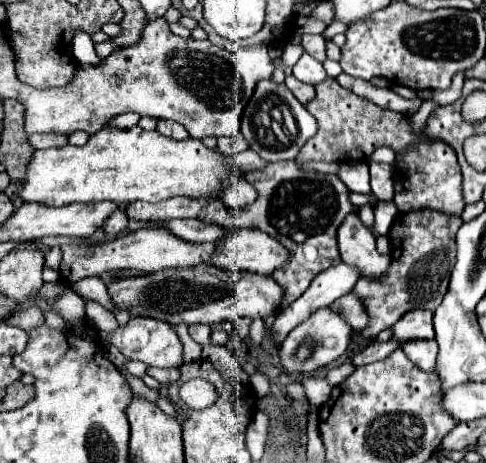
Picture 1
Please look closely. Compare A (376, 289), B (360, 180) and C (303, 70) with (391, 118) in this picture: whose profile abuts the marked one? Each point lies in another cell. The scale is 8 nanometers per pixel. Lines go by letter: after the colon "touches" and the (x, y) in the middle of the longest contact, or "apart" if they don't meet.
A: touches (432, 210)
B: touches (352, 160)
C: touches (322, 81)

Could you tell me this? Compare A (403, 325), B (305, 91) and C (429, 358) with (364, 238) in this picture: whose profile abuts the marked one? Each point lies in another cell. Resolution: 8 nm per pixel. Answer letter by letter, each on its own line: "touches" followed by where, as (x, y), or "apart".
A: apart
B: apart
C: apart

